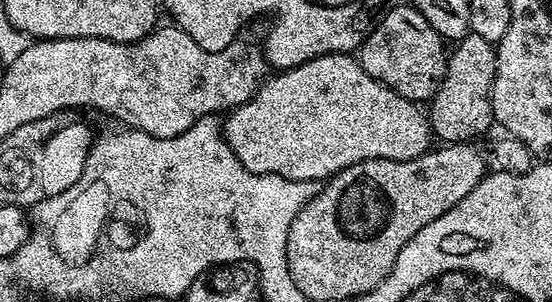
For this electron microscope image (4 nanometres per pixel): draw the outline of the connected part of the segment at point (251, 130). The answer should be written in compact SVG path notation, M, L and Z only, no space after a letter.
M326 54L317 56L314 60L308 60L305 64L300 64L297 68L282 71L280 74L273 74L262 83L261 87L246 104L232 109L223 120L223 139L229 144L229 148L239 158L239 162L249 172L254 172L260 176L282 176L288 180L316 180L324 182L337 172L342 172L347 166L358 164L364 160L414 160L430 151L431 129L428 115L421 112L414 101L403 98L395 90L391 90L386 84L381 84L371 74L364 72L360 63L349 54Z

